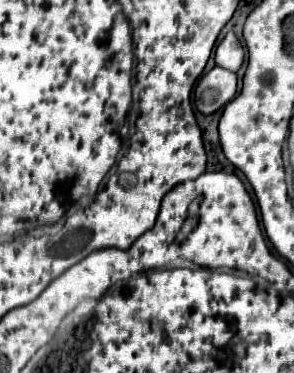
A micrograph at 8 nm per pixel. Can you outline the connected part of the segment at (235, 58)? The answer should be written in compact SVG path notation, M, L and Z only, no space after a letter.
M228 31L226 37L220 41L220 45L216 47L214 59L216 59L216 65L226 67L230 71L238 71L240 65L244 63L244 55L246 55L246 51L244 51L242 43L238 41L236 33Z

